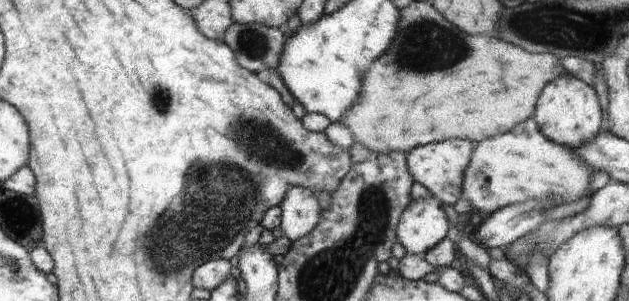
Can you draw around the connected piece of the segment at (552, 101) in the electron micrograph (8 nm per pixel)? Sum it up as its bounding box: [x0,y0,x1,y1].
[532,73,602,149]

